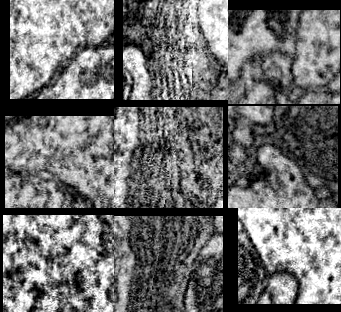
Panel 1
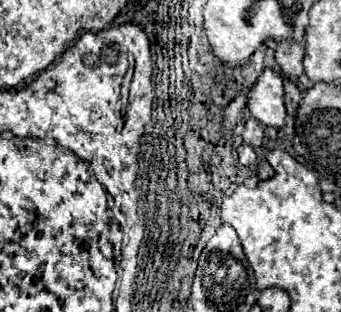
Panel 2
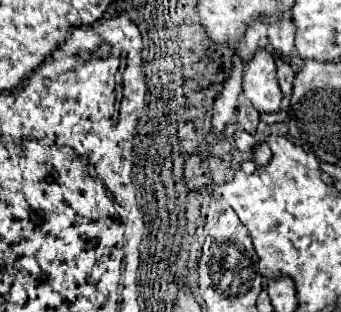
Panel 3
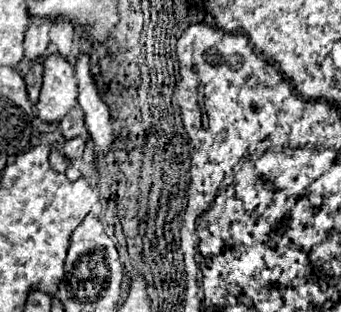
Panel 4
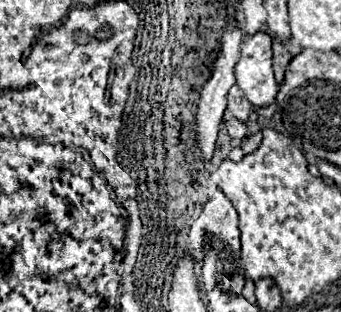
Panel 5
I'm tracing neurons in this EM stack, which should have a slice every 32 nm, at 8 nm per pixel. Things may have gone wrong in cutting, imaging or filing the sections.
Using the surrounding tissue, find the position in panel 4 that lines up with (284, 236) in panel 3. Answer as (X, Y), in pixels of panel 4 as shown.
(36, 243)

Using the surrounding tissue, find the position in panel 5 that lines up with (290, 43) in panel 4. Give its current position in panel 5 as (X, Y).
(24, 15)

